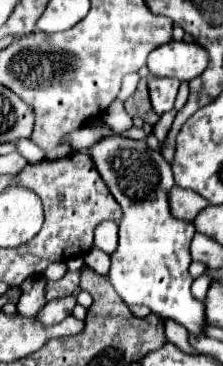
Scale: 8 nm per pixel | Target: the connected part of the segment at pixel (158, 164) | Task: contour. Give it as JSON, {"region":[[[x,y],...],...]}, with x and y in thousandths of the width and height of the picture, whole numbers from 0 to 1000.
{"region":[[[480,374],[399,402],[435,467],[498,533],[552,571],[534,604],[534,669],[498,691],[489,768],[570,833],[659,833],[740,872],[812,883],[848,910],[910,915],[928,888],[919,833],[857,806],[848,664],[874,637],[857,604],[794,598],[758,571],[758,522],[785,505],[767,451],[722,418],[668,407],[650,385]]]}

